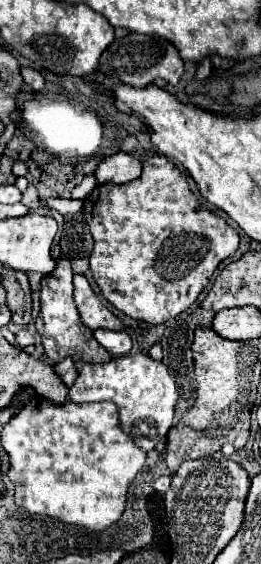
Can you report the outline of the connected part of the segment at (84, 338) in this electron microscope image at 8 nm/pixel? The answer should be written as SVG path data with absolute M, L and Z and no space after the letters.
M60 260L54 268L52 274L48 274L42 280L42 288L40 288L40 314L36 318L36 330L42 336L42 344L44 344L44 352L48 356L50 362L60 362L64 358L80 358L80 360L88 360L88 362L110 362L112 356L106 354L106 350L94 340L92 330L84 326L84 322L80 320L80 314L74 306L74 298L72 298L72 270L70 270L70 262L68 260Z

